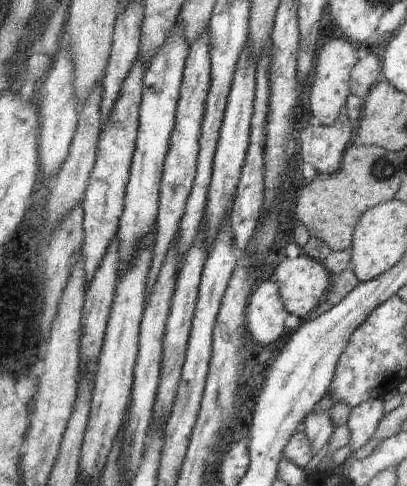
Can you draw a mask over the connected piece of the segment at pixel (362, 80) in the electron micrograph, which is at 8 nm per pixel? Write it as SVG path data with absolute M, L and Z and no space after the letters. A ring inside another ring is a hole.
M367 53L359 59L351 71L350 94L359 97L362 102L369 91L381 80L381 61L374 53Z

